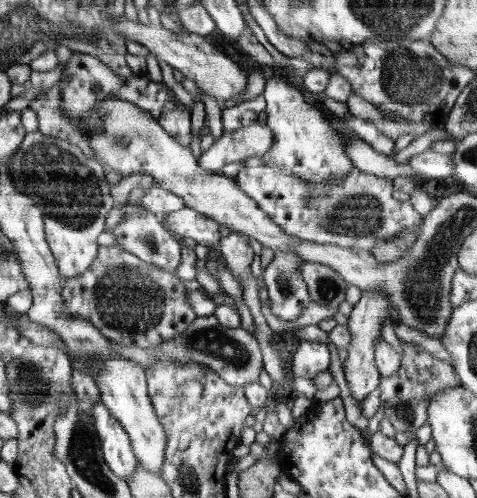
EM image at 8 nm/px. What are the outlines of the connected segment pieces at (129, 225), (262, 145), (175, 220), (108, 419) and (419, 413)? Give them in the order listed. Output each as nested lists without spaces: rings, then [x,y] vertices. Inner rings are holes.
[[[143,210],[126,214],[125,220],[111,231],[118,236],[116,246],[135,254],[144,262],[172,273],[180,266],[180,244],[162,228],[154,213]]]
[[[256,122],[250,126],[234,130],[234,132],[224,132],[220,140],[216,140],[206,152],[202,152],[199,163],[206,171],[221,172],[221,169],[227,164],[246,161],[255,156],[263,158],[264,154],[272,148],[272,144],[274,144],[274,133],[270,127],[268,125],[262,126]]]
[[[190,208],[166,213],[166,227],[180,236],[184,236],[186,241],[195,240],[204,246],[218,246],[220,237],[219,225],[206,215],[202,215]]]
[[[99,401],[94,404],[91,413],[95,416],[96,428],[99,428],[104,460],[117,476],[127,482],[138,464],[128,433],[104,403]]]
[[[401,342],[403,354],[401,357],[401,367],[397,374],[379,379],[381,390],[380,400],[385,402],[385,418],[389,420],[395,432],[400,432],[400,422],[402,422],[402,432],[406,430],[418,430],[428,421],[428,405],[434,394],[438,394],[445,388],[457,386],[454,368],[448,361],[438,359],[436,356],[407,342]]]

